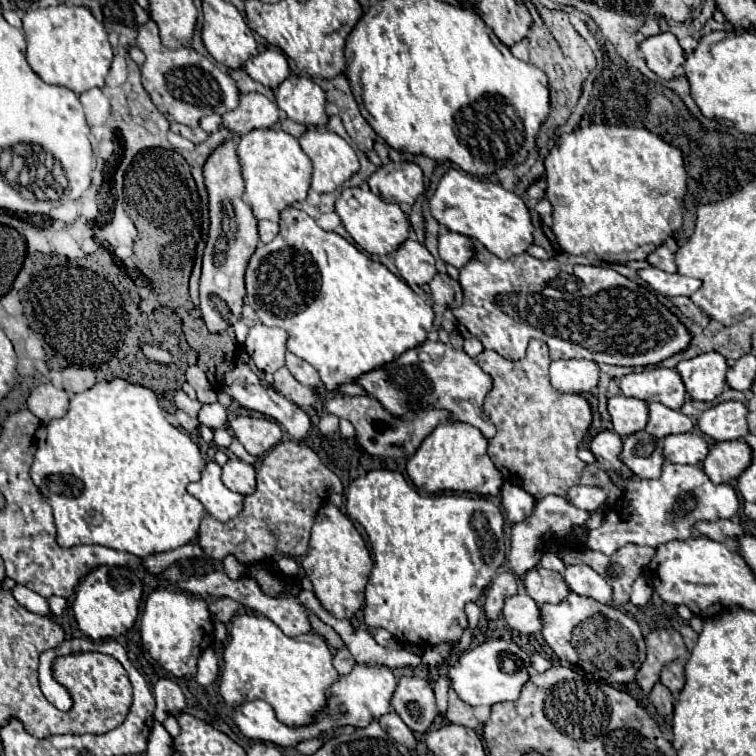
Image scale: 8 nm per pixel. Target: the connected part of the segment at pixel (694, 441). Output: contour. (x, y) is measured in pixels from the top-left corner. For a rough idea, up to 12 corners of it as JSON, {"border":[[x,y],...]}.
{"border":[[669,434],[665,458],[701,464],[709,442],[701,434]]}

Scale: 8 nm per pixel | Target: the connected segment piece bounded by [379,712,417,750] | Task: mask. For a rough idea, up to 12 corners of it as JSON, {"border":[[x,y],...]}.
{"border":[[395,712],[379,718],[393,740],[415,748],[413,732]]}

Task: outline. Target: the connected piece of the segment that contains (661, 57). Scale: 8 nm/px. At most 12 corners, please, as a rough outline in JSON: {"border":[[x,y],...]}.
{"border":[[669,32],[647,38],[641,52],[663,80],[673,80],[685,62]]}

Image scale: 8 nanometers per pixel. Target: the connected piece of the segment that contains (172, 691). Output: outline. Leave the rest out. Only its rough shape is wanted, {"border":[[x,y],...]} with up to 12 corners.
{"border":[[159,680],[153,688],[154,720],[185,712],[187,702],[173,680]]}

